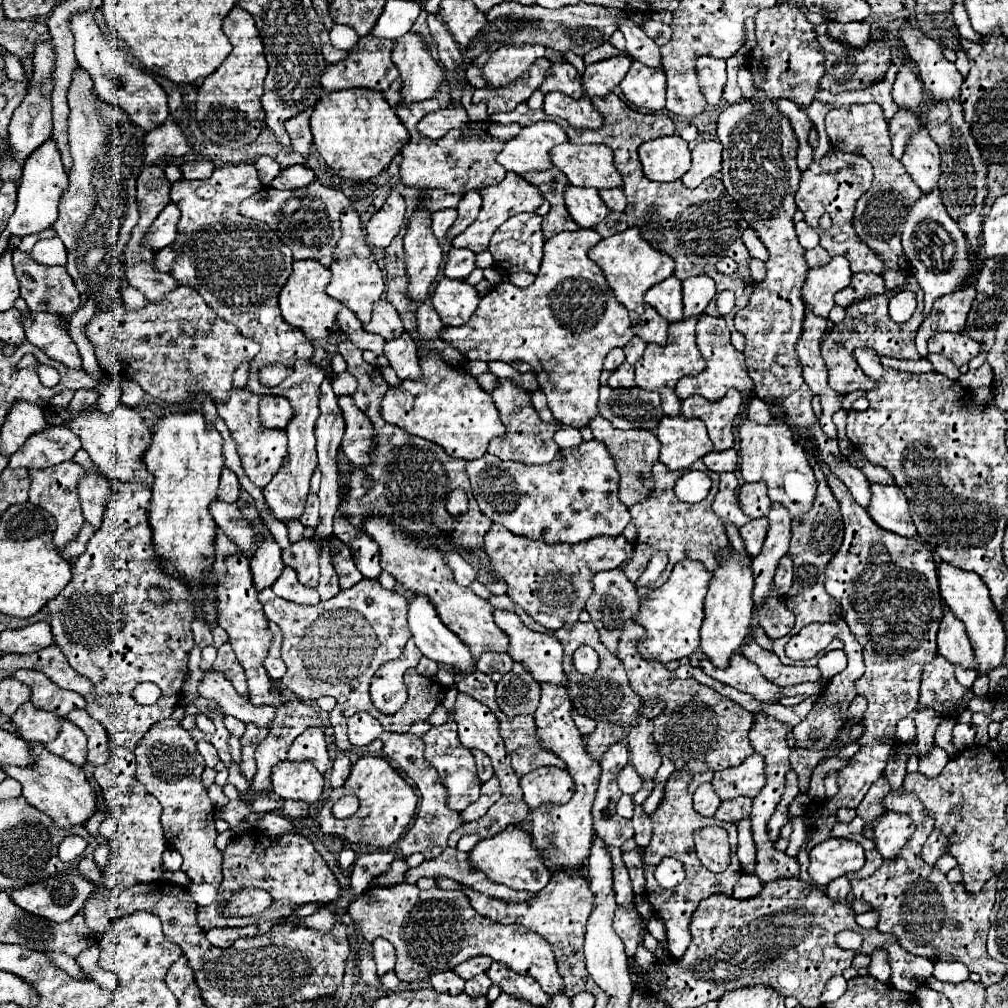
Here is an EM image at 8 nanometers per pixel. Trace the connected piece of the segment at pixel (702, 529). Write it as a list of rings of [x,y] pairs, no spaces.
[[[655,462],[653,470],[651,470],[651,478],[655,478],[655,490],[651,490],[651,494],[643,502],[629,506],[631,522],[637,526],[637,546],[635,546],[633,558],[623,562],[623,566],[619,566],[619,568],[627,574],[627,578],[631,582],[637,582],[641,572],[647,568],[649,558],[659,550],[667,552],[669,564],[667,564],[663,576],[657,580],[657,584],[663,584],[667,574],[671,572],[671,568],[681,560],[699,560],[705,564],[707,570],[713,572],[715,566],[719,566],[719,562],[721,562],[721,552],[731,550],[731,542],[727,538],[723,522],[711,512],[711,502],[717,494],[719,474],[715,474],[711,470],[707,470],[707,474],[713,480],[713,488],[711,488],[709,496],[703,502],[699,502],[699,506],[693,506],[693,504],[679,502],[677,496],[673,494],[673,486],[679,480],[679,476],[683,476],[683,472],[671,472],[661,462]]]

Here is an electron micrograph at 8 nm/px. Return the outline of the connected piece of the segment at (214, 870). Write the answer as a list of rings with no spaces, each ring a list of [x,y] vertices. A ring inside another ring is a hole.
[[[167,718],[151,726],[135,748],[137,756],[137,778],[163,806],[161,824],[169,848],[183,856],[181,870],[193,882],[207,882],[219,888],[223,880],[223,852],[215,846],[215,806],[211,804],[205,786],[201,784],[201,772],[205,762],[197,752],[195,740],[177,720]]]

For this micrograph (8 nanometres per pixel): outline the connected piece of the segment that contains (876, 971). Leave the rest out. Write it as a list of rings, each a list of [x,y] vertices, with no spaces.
[[[875,950],[871,954],[871,964],[869,964],[869,974],[877,978],[879,982],[889,982],[891,978],[891,968],[889,968],[889,958],[885,950]]]

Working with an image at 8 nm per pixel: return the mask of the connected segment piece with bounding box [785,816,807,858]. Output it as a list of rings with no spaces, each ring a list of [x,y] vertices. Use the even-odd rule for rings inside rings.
[[[793,816],[791,822],[793,822],[793,832],[791,832],[791,836],[789,836],[789,846],[787,846],[785,854],[795,858],[795,856],[799,854],[799,848],[803,846],[803,842],[805,842],[805,838],[807,838],[807,830],[805,830],[805,820],[803,820],[803,816]]]

